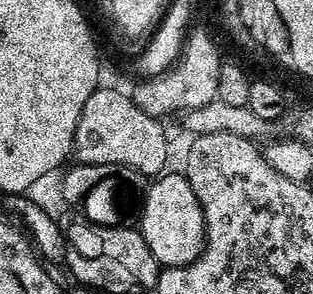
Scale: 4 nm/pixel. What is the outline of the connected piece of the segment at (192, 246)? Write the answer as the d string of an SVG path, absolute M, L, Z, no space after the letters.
M171 172L156 176L152 180L155 182L146 186L142 194L143 201L141 197L143 214L137 222L139 234L145 239L145 243L149 243L149 251L153 251L153 259L157 259L163 267L193 263L201 255L203 242L207 240L207 224L203 218L201 203L197 203L197 195L193 195L193 187L189 187L182 172Z

